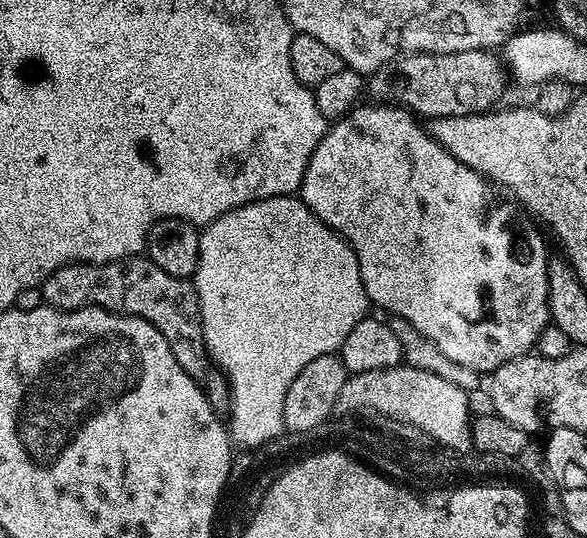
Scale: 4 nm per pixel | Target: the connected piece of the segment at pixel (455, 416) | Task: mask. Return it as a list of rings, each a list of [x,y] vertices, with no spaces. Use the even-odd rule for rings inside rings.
[[[400,363],[391,369],[350,374],[345,387],[341,387],[341,395],[337,395],[335,413],[341,415],[350,409],[380,413],[419,428],[428,436],[446,441],[447,444],[466,446],[473,420],[467,395],[468,390],[441,379],[441,375],[417,371],[417,367]]]

